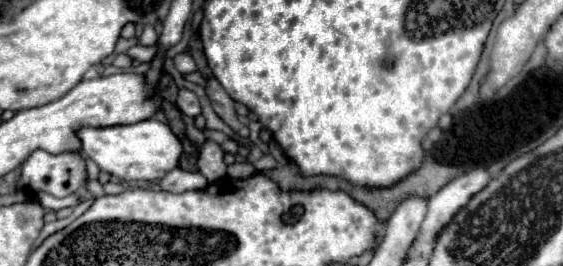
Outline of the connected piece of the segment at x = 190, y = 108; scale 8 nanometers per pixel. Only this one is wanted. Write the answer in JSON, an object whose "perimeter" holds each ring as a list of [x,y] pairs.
{"perimeter":[[[179,88],[177,106],[179,106],[179,110],[181,110],[183,114],[187,114],[187,116],[193,116],[193,118],[195,118],[197,114],[201,114],[201,106],[199,106],[197,96],[195,96],[191,90],[187,90],[187,88]]]}

